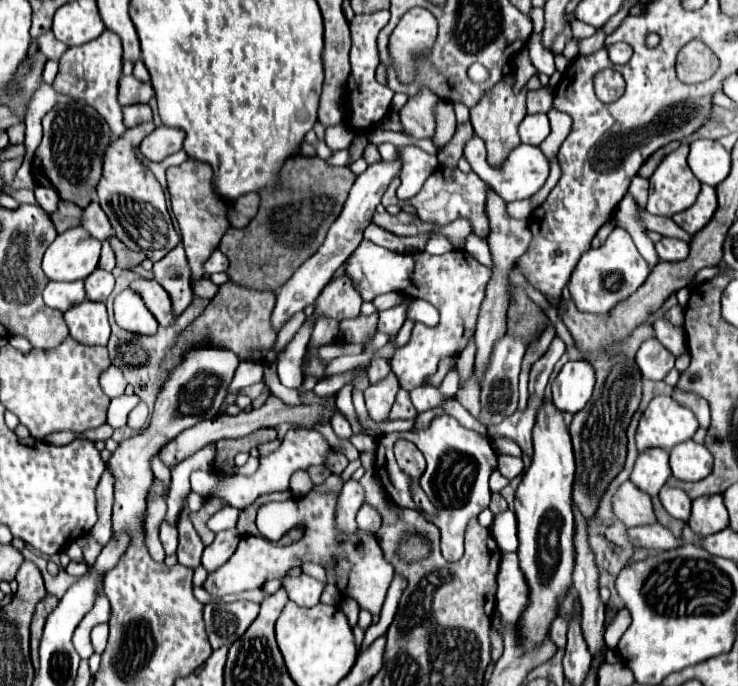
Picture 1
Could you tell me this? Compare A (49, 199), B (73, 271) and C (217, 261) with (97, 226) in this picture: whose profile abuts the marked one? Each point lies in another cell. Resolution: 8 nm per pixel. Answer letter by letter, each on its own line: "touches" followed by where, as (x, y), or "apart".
A: apart
B: touches (90, 234)
C: apart

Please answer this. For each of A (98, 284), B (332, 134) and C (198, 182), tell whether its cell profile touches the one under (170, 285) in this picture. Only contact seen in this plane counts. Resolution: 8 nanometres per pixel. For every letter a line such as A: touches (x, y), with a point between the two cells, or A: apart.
A: apart
B: apart
C: touches (187, 261)

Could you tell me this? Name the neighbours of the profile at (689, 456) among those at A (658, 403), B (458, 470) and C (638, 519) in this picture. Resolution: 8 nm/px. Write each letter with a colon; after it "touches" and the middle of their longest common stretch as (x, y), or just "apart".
A: touches (680, 443)
B: apart
C: apart

